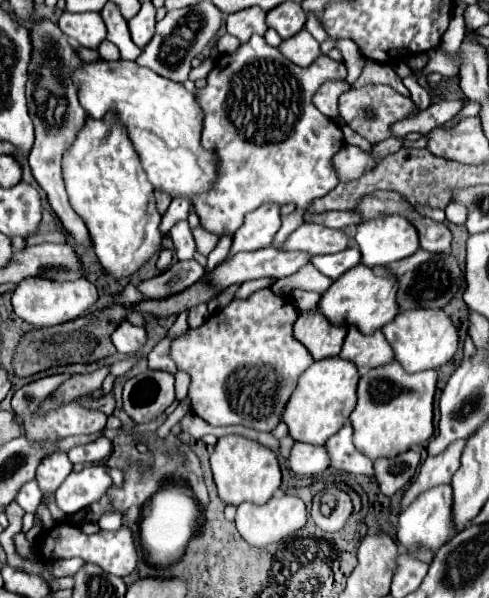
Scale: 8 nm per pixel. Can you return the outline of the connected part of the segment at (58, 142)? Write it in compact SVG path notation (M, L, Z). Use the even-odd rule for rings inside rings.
M50 20L36 22L34 28L30 30L30 34L32 34L34 50L32 50L32 62L28 68L26 96L28 96L30 118L34 122L36 142L34 142L32 152L28 156L28 164L32 170L32 176L36 178L40 188L46 192L48 202L50 202L52 210L56 212L58 220L62 222L64 230L68 232L68 236L80 248L88 248L92 244L90 234L86 230L84 220L72 210L68 194L66 194L64 178L62 178L64 150L68 150L68 146L76 140L76 134L80 132L80 128L84 128L84 122L86 122L86 112L78 104L76 88L70 80L70 70L80 64L80 58L76 56L74 48L66 40L66 36L60 32L60 28L56 24L52 24Z

